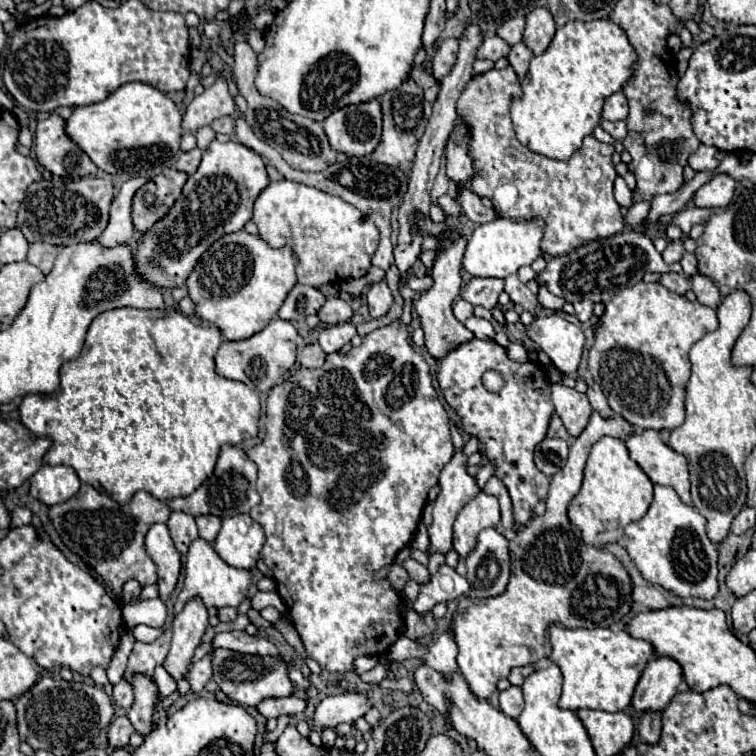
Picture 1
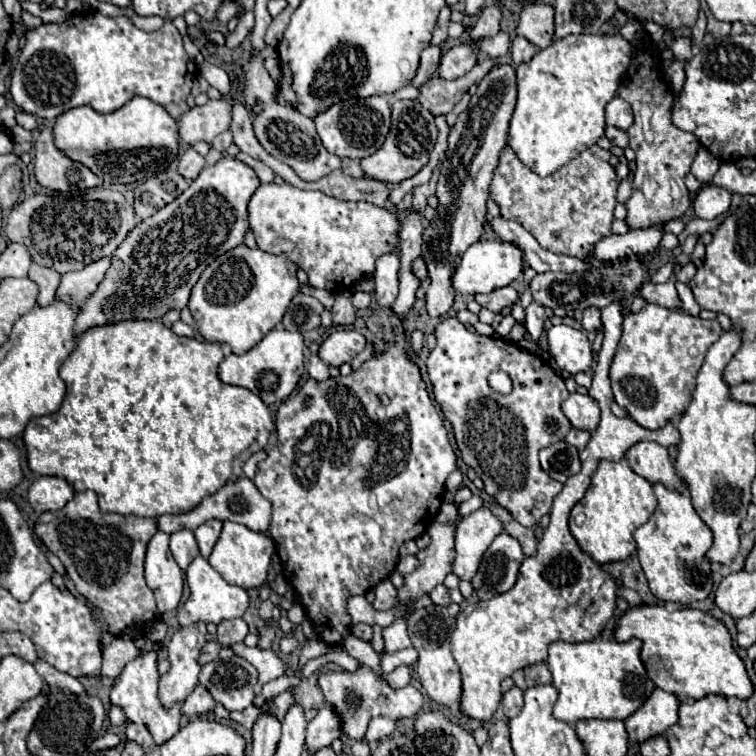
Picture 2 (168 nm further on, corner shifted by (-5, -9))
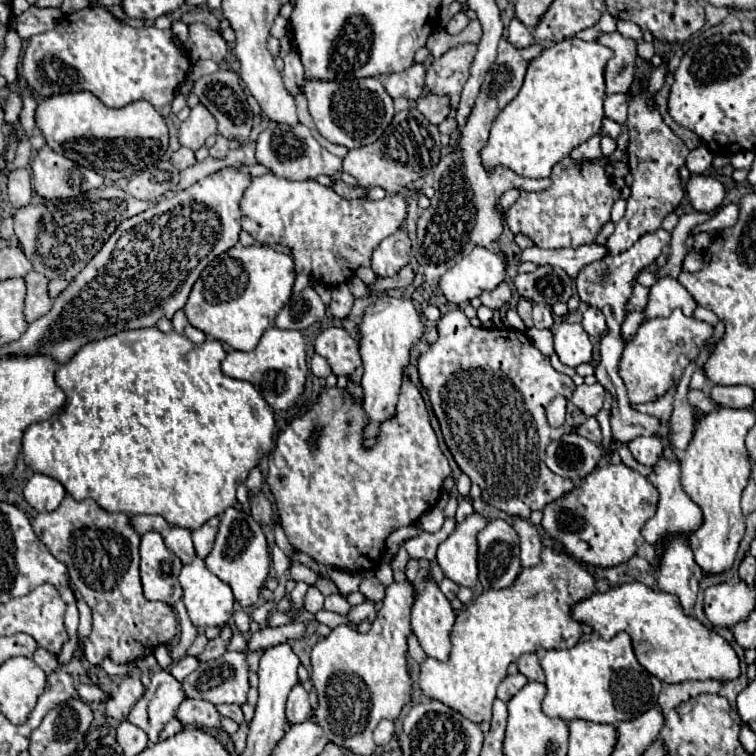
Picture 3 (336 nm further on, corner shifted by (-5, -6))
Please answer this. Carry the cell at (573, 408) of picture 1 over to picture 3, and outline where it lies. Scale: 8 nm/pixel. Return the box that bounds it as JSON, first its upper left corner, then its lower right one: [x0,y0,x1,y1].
[572,384,604,416]

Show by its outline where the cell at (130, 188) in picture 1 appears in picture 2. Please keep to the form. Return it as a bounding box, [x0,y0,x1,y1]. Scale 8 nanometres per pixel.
[56,257,112,303]

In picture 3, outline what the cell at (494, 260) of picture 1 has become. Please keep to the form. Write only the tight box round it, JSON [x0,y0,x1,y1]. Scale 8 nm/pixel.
[438,246,504,304]

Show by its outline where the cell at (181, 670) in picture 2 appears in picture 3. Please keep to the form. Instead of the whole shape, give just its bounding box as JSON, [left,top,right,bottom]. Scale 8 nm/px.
[128,672,182,744]

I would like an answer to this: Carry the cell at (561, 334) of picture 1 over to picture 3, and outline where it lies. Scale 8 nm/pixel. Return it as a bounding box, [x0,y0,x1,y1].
[554,322,592,368]

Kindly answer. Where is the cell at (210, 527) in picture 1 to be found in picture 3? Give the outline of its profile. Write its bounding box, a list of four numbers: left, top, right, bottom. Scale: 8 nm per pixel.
[192,518,220,558]

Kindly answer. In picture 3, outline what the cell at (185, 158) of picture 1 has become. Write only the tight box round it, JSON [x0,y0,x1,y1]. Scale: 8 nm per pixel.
[172,148,196,170]

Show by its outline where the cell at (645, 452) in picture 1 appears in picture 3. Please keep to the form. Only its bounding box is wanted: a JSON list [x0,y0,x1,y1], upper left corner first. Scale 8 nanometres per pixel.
[628,436,662,466]

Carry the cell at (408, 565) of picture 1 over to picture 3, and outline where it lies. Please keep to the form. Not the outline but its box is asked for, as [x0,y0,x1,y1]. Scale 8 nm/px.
[404,518,456,560]

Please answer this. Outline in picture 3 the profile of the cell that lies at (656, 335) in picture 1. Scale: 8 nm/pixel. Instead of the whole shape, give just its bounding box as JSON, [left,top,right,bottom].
[620,310,712,404]

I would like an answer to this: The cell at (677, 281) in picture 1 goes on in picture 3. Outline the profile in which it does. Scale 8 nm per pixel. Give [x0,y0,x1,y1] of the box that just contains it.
[628,284,648,312]

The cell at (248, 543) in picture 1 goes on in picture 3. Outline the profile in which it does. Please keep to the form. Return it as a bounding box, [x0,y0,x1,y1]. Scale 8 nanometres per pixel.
[204,508,270,608]

